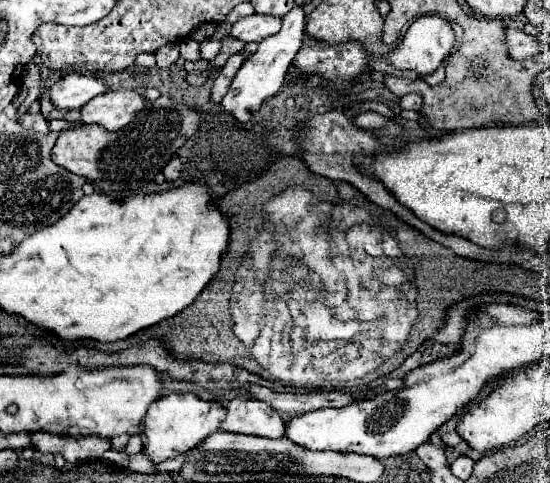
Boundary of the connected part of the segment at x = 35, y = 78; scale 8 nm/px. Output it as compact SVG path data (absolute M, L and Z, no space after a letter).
M35 62L27 64L25 76L23 76L23 84L29 90L29 94L27 94L27 98L23 100L23 103L18 108L19 113L26 112L31 106L31 102L41 98L41 70L39 70L39 66Z

